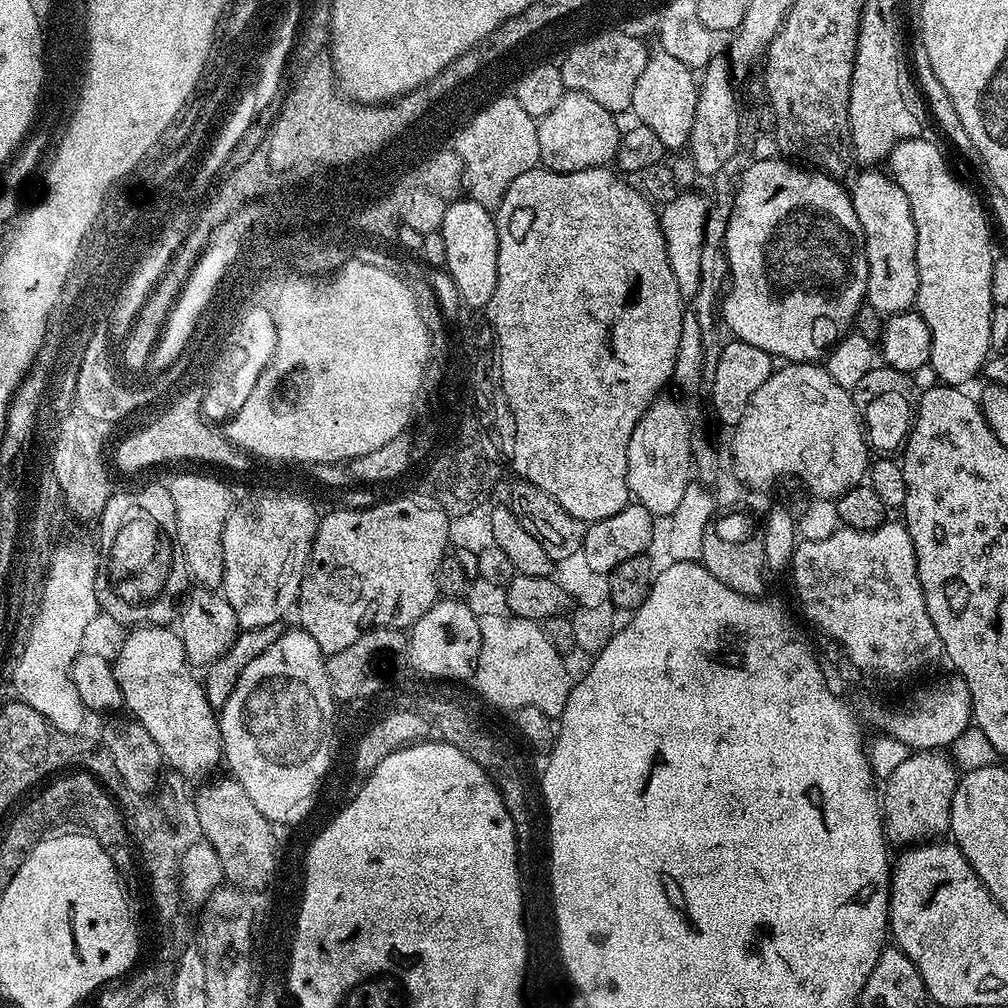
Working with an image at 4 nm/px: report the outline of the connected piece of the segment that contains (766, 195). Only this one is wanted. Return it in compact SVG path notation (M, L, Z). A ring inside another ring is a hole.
M784 158L756 160L750 170L746 172L745 178L737 186L733 212L730 214L725 236L730 287L722 300L722 324L723 327L725 324L732 331L731 335L735 339L746 342L750 346L758 346L758 350L766 350L766 354L770 354L774 358L780 359L781 356L781 361L807 364L819 361L832 345L843 340L849 329L853 327L858 310L866 303L868 295L868 263L866 262L862 226L858 222L858 214L854 214L852 197L849 189L845 185L843 188L840 184L843 183L837 177L829 176L827 172L809 170L807 167L797 166Z

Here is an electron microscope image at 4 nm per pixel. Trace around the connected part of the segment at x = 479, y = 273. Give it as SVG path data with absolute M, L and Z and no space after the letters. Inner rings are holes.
M456 198L447 205L439 228L442 242L446 242L446 272L451 276L454 286L459 286L465 295L487 309L498 282L498 234L493 213L471 198Z

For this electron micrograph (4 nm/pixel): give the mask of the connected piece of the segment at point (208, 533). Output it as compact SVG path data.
M184 472L166 487L174 498L174 510L178 522L178 542L182 546L189 577L197 585L219 589L224 582L224 559L222 558L222 530L231 514L231 490L223 480L212 476L199 476L196 472Z

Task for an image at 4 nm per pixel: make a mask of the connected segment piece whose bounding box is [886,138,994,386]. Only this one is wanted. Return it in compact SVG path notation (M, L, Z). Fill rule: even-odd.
M913 138L895 144L886 164L896 183L902 186L914 218L918 262L918 294L915 307L926 326L930 326L932 369L941 385L964 386L967 385L967 380L981 375L993 351L990 338L990 318L994 307L990 294L990 270L994 259L992 232L988 229L983 206L976 201L975 194L956 177L956 172L948 165L943 150L934 141L924 139Z

